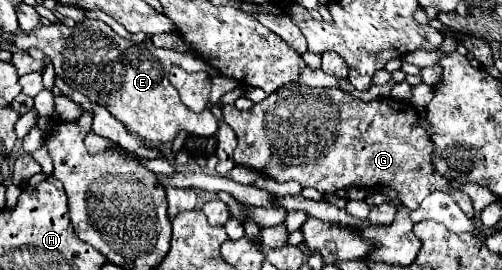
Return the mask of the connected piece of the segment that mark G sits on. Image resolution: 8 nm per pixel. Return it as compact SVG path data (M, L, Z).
M309 88L279 90L257 102L251 110L241 112L233 104L223 106L223 118L237 134L239 146L235 148L235 164L253 168L261 176L275 178L277 182L297 180L323 194L333 194L339 188L381 188L389 186L399 194L403 206L415 210L421 200L431 192L449 192L449 180L439 176L431 164L433 144L427 130L421 126L417 110L411 102L395 98L377 98L361 102L341 92L339 88Z

